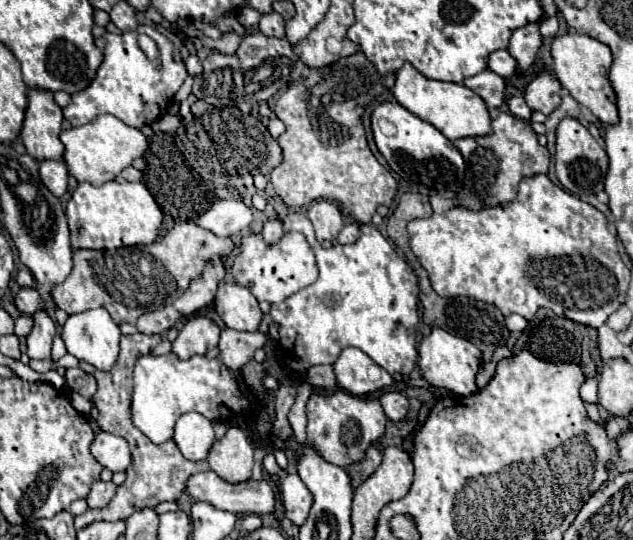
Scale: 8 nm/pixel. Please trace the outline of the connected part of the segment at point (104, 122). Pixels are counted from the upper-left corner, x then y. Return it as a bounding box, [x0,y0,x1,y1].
[60,115,148,187]

